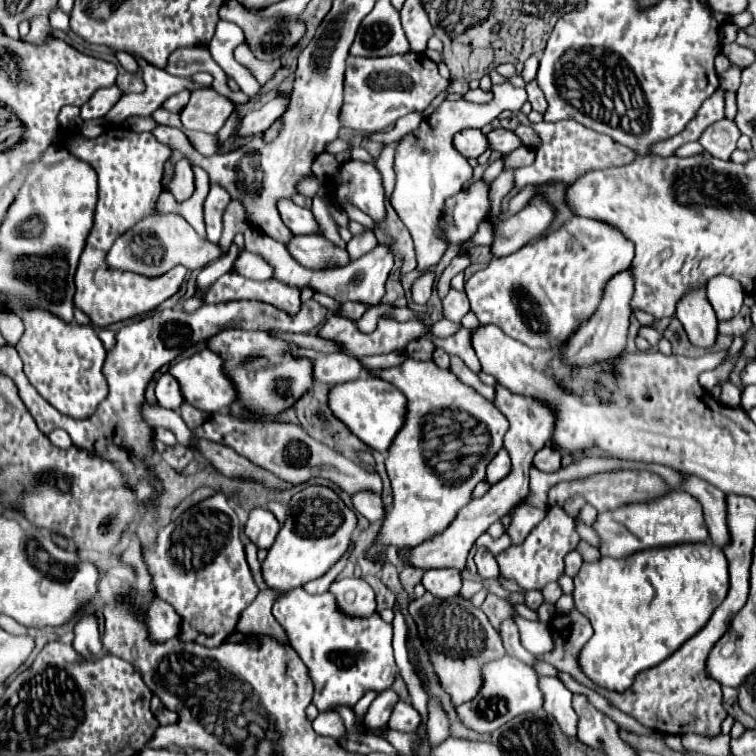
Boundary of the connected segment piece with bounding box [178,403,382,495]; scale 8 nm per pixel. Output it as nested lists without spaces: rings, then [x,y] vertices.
[[[184,403],[178,413],[190,427],[190,431],[196,437],[204,437],[222,445],[232,447],[238,455],[246,457],[248,461],[264,467],[266,471],[272,471],[276,477],[286,479],[288,483],[306,483],[312,477],[326,477],[340,485],[344,491],[352,493],[354,491],[376,491],[378,495],[382,493],[382,479],[374,469],[366,469],[338,451],[318,443],[312,439],[302,427],[290,425],[290,423],[270,423],[270,421],[250,421],[250,419],[238,419],[222,413],[204,413],[194,409],[192,405]]]

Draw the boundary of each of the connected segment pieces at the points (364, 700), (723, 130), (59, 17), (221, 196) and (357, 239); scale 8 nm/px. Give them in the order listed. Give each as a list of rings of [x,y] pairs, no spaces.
[[[367,691],[364,696],[358,701],[358,703],[354,706],[354,711],[356,717],[361,722],[372,703],[372,701],[376,698],[377,693],[375,691]]]
[[[720,119],[718,123],[712,123],[706,127],[706,131],[704,131],[704,135],[700,135],[698,143],[712,157],[730,159],[732,151],[736,149],[738,137],[740,137],[740,131],[736,129],[736,123],[732,119]]]
[[[60,9],[52,11],[52,15],[50,15],[50,25],[52,25],[54,29],[68,31],[68,15],[66,15],[66,13],[62,13]]]
[[[210,185],[210,193],[204,203],[204,219],[206,219],[206,237],[216,243],[222,235],[222,213],[230,203],[230,195],[220,185]]]
[[[366,227],[360,235],[354,235],[354,237],[346,243],[346,249],[348,249],[348,253],[350,253],[352,259],[358,259],[358,257],[362,257],[364,253],[368,253],[376,243],[378,243],[378,241],[376,241],[372,229]]]

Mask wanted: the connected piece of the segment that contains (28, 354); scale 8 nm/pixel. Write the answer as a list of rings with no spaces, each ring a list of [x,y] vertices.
[[[12,307],[16,315],[24,319],[25,331],[16,345],[16,350],[24,361],[24,373],[30,383],[50,401],[60,413],[86,419],[90,417],[98,403],[108,395],[108,381],[104,379],[104,359],[106,349],[90,325],[70,325],[58,321],[48,311],[40,309],[18,309]]]

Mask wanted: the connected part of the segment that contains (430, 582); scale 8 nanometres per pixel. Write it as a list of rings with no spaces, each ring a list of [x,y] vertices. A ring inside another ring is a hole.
[[[428,569],[424,573],[422,585],[438,599],[444,599],[444,597],[460,595],[462,577],[458,569]]]

